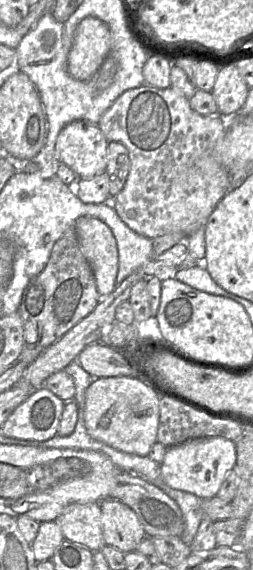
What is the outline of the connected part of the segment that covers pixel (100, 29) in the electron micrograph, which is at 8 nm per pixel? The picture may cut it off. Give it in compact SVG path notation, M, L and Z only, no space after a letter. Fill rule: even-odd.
M86 17L77 25L67 57L67 71L76 80L88 81L98 71L111 49L106 23Z

